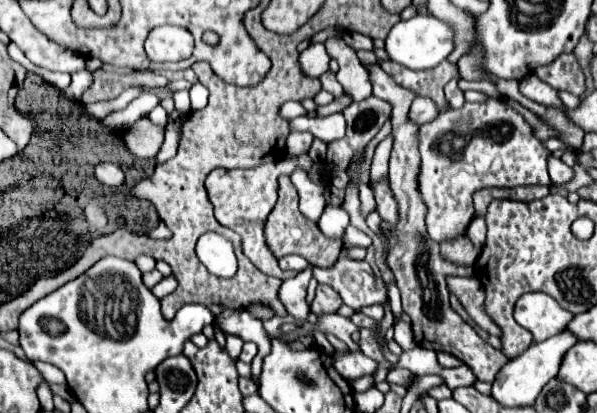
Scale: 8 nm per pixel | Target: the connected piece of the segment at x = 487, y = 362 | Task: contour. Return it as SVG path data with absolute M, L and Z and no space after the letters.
M379 64L369 68L371 74L371 84L373 84L373 94L377 98L383 98L391 104L391 124L393 124L393 150L389 158L389 188L393 188L393 196L399 204L399 220L397 228L389 232L389 224L381 222L381 230L387 238L389 254L387 254L387 264L397 280L397 286L401 290L401 300L403 300L403 310L409 314L411 324L413 324L413 336L415 342L423 348L429 350L443 350L449 352L465 363L477 376L477 380L483 382L493 382L497 372L507 364L507 358L495 350L489 342L485 342L473 326L469 326L449 304L449 290L443 286L447 284L449 274L463 274L469 272L469 268L455 266L447 260L441 258L439 254L439 244L429 240L425 236L425 202L421 200L421 194L417 192L417 172L421 168L421 156L417 148L417 126L409 118L409 106L415 98L413 92L407 88L401 88L395 84L395 80L381 70Z

